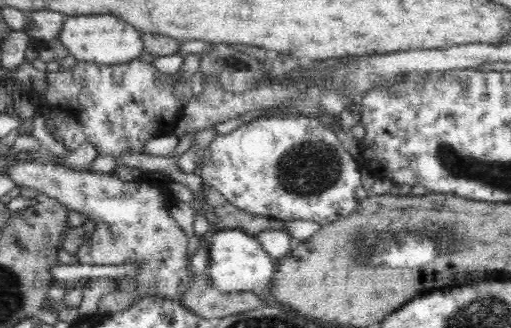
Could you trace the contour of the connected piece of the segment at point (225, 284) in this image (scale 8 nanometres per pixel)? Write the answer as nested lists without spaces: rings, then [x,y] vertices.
[[[240,229],[216,231],[209,239],[207,276],[210,283],[223,293],[260,291],[271,285],[276,270],[276,261],[261,247],[256,236]]]

